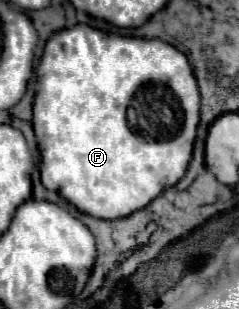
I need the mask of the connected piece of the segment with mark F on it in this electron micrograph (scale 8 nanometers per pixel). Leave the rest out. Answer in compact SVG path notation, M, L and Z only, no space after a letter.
M78 24L52 34L46 42L36 74L38 90L34 96L32 124L42 154L42 184L48 190L62 194L78 210L94 218L124 218L148 206L186 174L200 120L200 92L188 58L180 50L162 40L124 38Z

